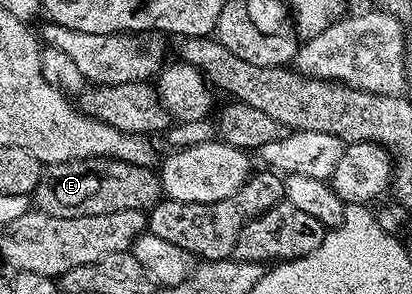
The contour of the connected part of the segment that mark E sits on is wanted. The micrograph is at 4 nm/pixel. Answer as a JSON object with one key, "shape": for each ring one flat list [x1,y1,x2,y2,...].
{"shape":[[89,157,83,161,65,161,64,163,45,166,33,191,32,201,37,212,47,213,50,217,72,219,73,217,108,215,109,213,128,211,129,209,149,211,159,201,163,200,163,197,162,182,159,174,153,168,124,163,111,157]]}

